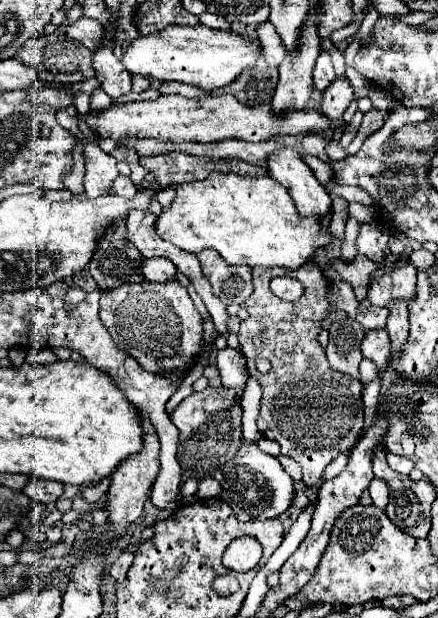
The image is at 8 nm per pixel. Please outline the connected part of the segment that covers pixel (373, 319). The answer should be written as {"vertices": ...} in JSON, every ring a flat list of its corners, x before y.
{"vertices":[[361,305,357,311,357,321,365,327,365,329,375,329,375,327,385,327,385,319,387,319,389,311,375,307,375,305]]}

